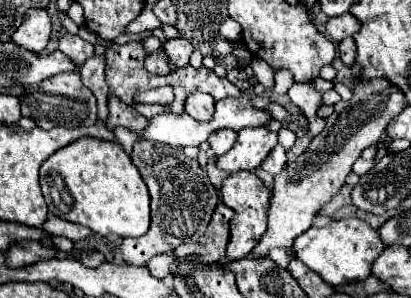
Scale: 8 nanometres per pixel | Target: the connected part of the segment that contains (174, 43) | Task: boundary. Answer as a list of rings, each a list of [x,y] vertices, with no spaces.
[[[174,37],[174,39],[168,39],[164,43],[164,51],[168,55],[168,59],[176,65],[176,67],[184,67],[194,51],[192,47],[192,41],[186,39],[186,37]]]

